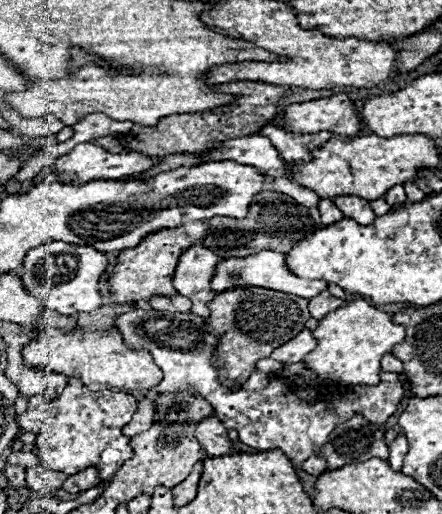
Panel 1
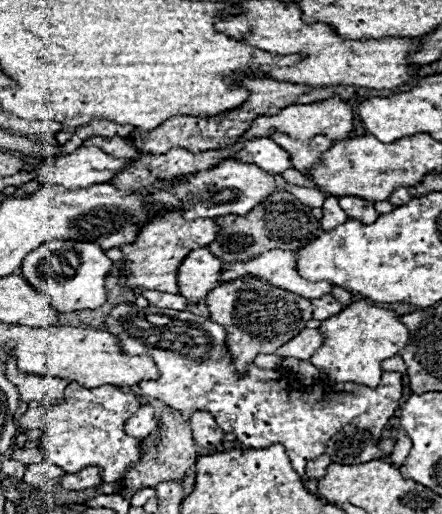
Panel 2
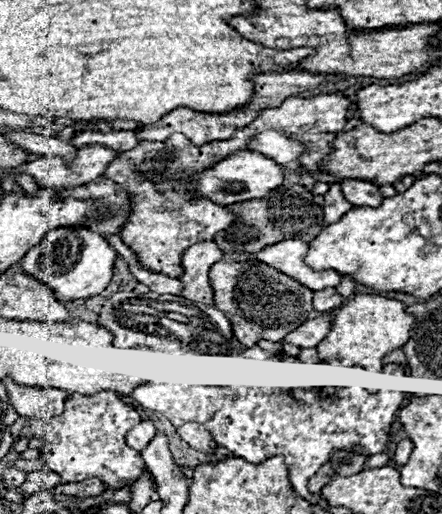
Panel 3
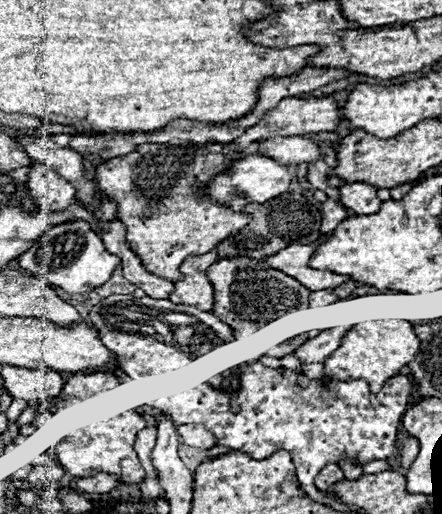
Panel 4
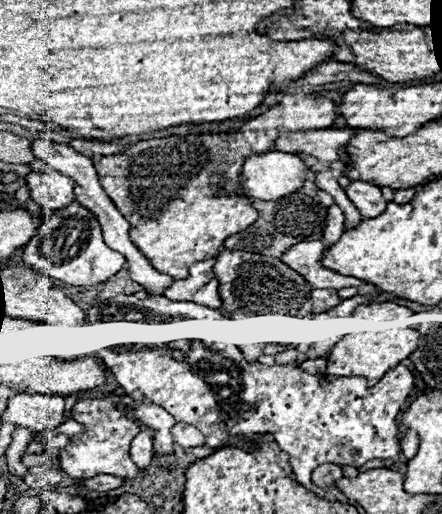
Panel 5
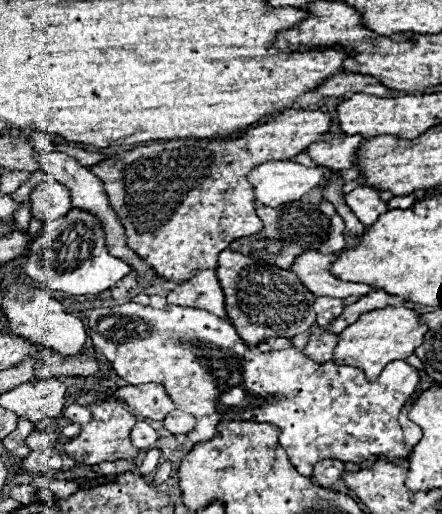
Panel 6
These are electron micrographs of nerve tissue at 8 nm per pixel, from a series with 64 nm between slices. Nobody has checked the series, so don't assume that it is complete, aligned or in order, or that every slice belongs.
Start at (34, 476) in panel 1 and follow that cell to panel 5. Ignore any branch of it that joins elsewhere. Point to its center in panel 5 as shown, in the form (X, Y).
(43, 478)

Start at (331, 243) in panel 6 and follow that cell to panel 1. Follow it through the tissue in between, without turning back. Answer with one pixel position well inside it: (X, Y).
(330, 214)

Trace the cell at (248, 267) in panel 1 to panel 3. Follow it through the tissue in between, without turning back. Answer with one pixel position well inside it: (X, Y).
(288, 256)

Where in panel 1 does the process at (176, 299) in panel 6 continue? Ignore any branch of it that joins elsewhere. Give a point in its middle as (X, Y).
(197, 266)

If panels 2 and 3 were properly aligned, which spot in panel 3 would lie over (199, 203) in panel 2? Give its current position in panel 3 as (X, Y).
(200, 193)

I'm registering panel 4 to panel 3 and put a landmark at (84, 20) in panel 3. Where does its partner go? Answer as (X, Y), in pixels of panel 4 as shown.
(79, 17)

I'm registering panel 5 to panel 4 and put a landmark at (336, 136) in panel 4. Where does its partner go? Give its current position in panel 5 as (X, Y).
(339, 135)

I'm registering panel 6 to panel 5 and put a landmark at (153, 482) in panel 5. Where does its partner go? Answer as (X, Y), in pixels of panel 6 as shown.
(153, 467)

